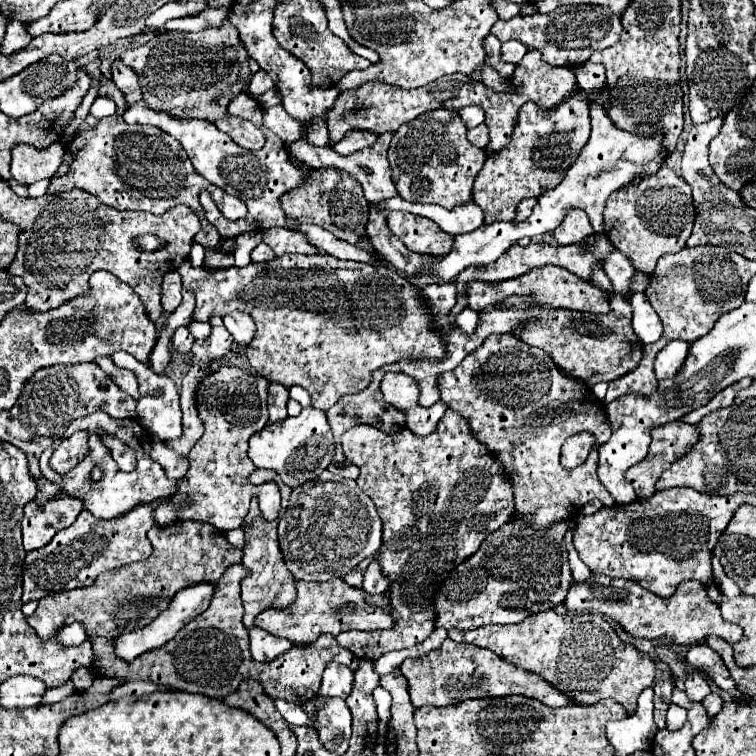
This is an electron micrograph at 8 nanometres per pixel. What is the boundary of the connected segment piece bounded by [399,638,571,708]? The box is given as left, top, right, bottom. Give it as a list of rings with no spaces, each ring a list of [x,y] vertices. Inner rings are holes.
[[[451,638],[443,640],[441,648],[431,650],[423,658],[407,658],[401,666],[403,676],[409,684],[411,702],[415,708],[421,706],[451,706],[469,698],[491,698],[491,696],[511,696],[521,694],[527,698],[535,698],[551,708],[567,706],[571,700],[563,696],[557,688],[547,684],[541,676],[517,668],[511,662],[505,662],[495,652],[487,648],[479,648],[475,644],[459,644]]]

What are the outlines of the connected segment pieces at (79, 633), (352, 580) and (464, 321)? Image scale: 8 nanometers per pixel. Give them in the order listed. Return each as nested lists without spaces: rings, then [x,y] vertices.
[[[75,622],[75,624],[67,624],[65,628],[61,628],[59,630],[59,640],[63,642],[63,644],[71,644],[71,646],[77,646],[77,644],[83,644],[89,636],[87,636],[87,632],[83,632],[83,624],[79,624],[79,622]]]
[[[369,558],[365,560],[365,562],[361,562],[357,568],[353,568],[347,576],[345,576],[345,582],[349,584],[349,586],[355,586],[355,588],[359,588],[361,584],[363,584],[363,574],[365,574],[365,570],[367,570],[367,566],[369,566]]]
[[[465,308],[465,310],[463,310],[463,314],[459,314],[459,318],[457,318],[457,326],[461,328],[461,332],[463,332],[463,334],[471,334],[471,332],[475,332],[477,318],[479,318],[479,314],[477,314],[475,310]]]

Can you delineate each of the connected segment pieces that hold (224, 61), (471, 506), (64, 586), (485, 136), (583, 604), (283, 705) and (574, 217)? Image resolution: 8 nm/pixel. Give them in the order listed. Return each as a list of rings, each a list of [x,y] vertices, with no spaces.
[[[225,20],[225,24],[221,24],[219,28],[207,28],[203,32],[165,32],[161,36],[151,38],[147,44],[143,44],[135,50],[123,52],[121,62],[137,74],[139,86],[143,92],[143,100],[151,108],[167,110],[179,118],[211,120],[217,124],[219,130],[229,134],[239,146],[247,148],[247,150],[259,150],[265,144],[265,136],[259,128],[255,128],[255,124],[251,124],[249,120],[243,120],[243,118],[235,118],[235,116],[231,116],[231,120],[229,120],[229,116],[227,116],[227,104],[239,92],[245,90],[245,78],[249,74],[247,50],[239,44],[239,32],[229,20]]]
[[[447,408],[439,420],[437,430],[427,436],[413,434],[407,428],[403,432],[385,434],[367,424],[359,424],[343,434],[341,446],[345,458],[361,470],[357,484],[375,502],[375,508],[383,520],[383,546],[379,550],[379,560],[383,574],[391,578],[389,592],[395,626],[391,630],[343,632],[337,636],[337,642],[361,660],[377,660],[385,652],[421,644],[433,632],[435,588],[457,564],[475,554],[479,544],[491,532],[511,520],[513,492],[509,478],[503,476],[501,464],[471,436],[467,422],[451,408]]]
[[[139,504],[127,512],[127,516],[119,516],[119,520],[99,520],[89,510],[83,510],[75,524],[67,530],[59,530],[53,540],[33,552],[27,552],[23,564],[23,602],[41,600],[43,596],[55,592],[67,592],[73,588],[83,588],[93,584],[93,580],[111,568],[119,568],[137,560],[145,560],[151,556],[153,548],[147,540],[149,528],[157,526],[155,522],[155,506]]]
[[[479,124],[479,126],[471,128],[471,130],[467,132],[467,138],[469,138],[469,142],[471,142],[473,146],[485,148],[487,142],[489,142],[489,130],[487,130],[487,124]]]
[[[595,576],[587,582],[573,582],[563,606],[569,612],[599,612],[621,624],[625,632],[629,632],[635,638],[647,638],[655,640],[661,636],[669,636],[675,640],[675,644],[695,644],[705,642],[707,636],[719,636],[727,640],[729,644],[739,642],[743,636],[743,628],[737,624],[729,624],[723,620],[719,606],[711,604],[707,600],[707,590],[701,582],[689,580],[679,584],[677,592],[671,598],[659,598],[653,592],[647,592],[639,584],[623,578],[607,578],[607,576]]]
[[[275,700],[275,706],[283,714],[283,718],[287,718],[289,724],[295,724],[295,726],[307,726],[309,724],[309,718],[307,718],[307,714],[303,712],[301,706],[295,706],[295,704],[289,704],[289,702],[283,702],[283,700],[281,702]]]
[[[571,208],[567,212],[567,216],[563,218],[563,222],[553,230],[553,236],[559,244],[567,246],[567,244],[575,244],[585,240],[589,234],[593,232],[587,214],[581,208]]]

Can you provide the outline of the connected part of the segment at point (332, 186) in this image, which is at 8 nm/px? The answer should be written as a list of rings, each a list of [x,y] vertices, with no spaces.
[[[317,168],[311,172],[307,182],[301,188],[289,190],[281,196],[281,208],[287,218],[321,226],[333,236],[357,244],[367,234],[369,220],[369,202],[363,196],[361,186],[349,174],[335,168]]]

